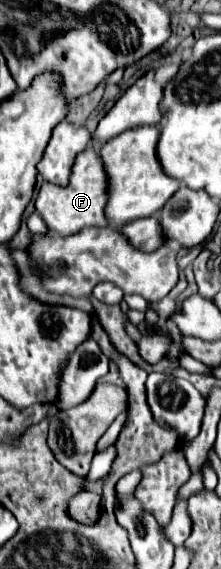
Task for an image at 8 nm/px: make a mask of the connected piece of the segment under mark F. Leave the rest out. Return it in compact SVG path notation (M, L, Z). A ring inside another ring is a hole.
M86 148L84 152L80 152L76 156L72 174L70 174L70 182L66 186L60 184L52 184L52 182L44 182L38 198L36 198L36 210L42 216L42 220L46 222L50 232L58 232L60 236L68 236L68 234L76 234L78 230L86 228L86 226L106 226L106 218L104 218L104 204L106 204L106 174L104 174L104 166L100 166L100 156L92 150Z

